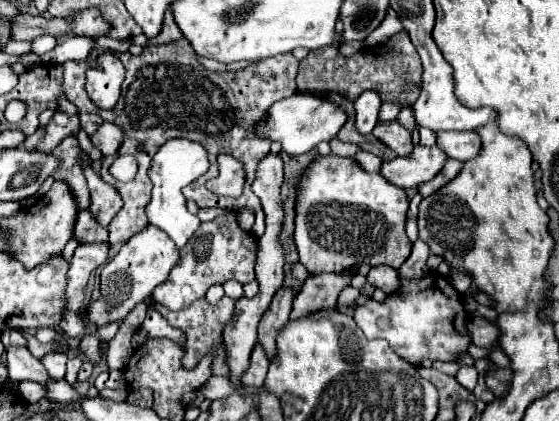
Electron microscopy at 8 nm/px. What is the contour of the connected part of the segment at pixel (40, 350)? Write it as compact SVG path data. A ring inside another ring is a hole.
M22 329L16 330L23 335L23 337L27 341L27 347L29 348L30 352L38 359L41 359L41 357L43 357L47 353L53 351L65 353L68 349L63 346L59 346L58 344L55 344L55 342L50 342L48 344L39 343L35 336L30 335Z

